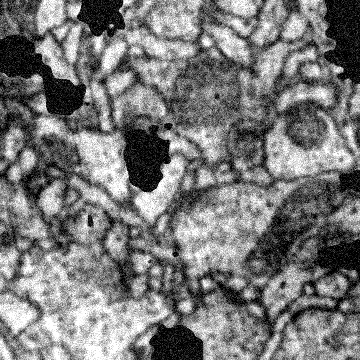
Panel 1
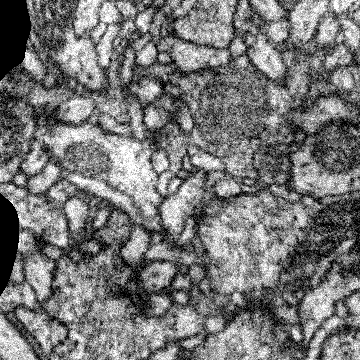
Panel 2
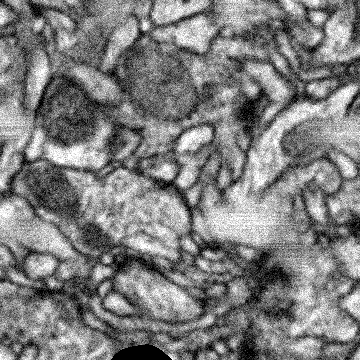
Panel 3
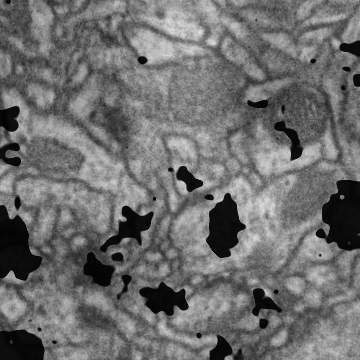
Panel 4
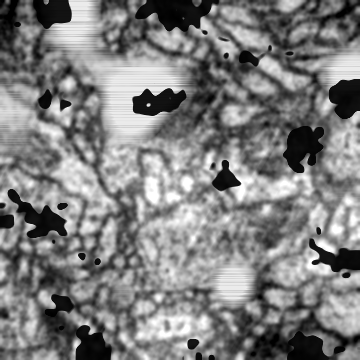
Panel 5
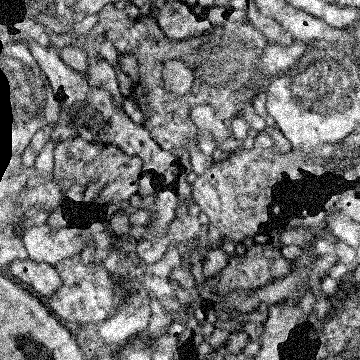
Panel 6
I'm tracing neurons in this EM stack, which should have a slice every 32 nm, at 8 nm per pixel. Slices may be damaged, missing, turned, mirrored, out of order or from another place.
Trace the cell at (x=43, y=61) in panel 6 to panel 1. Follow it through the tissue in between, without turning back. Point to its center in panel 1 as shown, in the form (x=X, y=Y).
(x=94, y=156)

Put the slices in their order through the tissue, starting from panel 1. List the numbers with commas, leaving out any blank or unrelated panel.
1, 2, 3, 4, 5, 6

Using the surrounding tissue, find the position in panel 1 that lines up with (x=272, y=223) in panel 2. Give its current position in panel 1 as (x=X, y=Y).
(x=242, y=213)

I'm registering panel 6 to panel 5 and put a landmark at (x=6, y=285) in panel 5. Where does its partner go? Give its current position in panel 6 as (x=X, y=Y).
(x=72, y=258)

